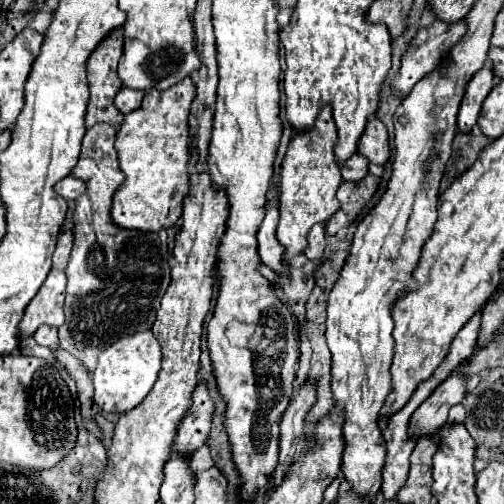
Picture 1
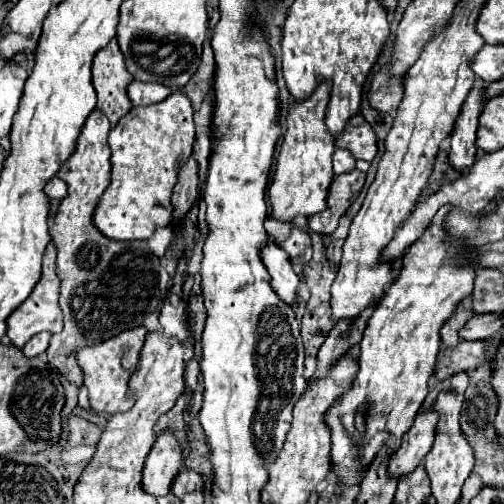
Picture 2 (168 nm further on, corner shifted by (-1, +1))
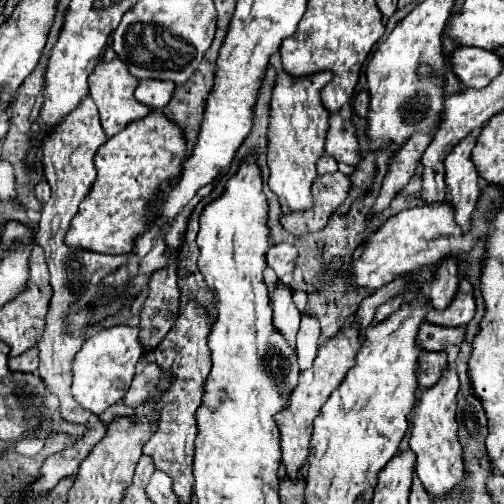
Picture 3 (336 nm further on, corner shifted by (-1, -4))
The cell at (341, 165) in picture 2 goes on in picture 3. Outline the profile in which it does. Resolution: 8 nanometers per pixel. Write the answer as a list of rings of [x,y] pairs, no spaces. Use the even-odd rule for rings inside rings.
[[[323,154],[317,162],[317,174],[333,174],[333,172],[337,172],[337,162],[331,156]]]

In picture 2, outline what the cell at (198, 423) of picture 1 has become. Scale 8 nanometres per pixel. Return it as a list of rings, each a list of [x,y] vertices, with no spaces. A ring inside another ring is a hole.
[[[167,429],[155,441],[151,455],[147,457],[143,469],[143,487],[151,495],[171,493],[171,483],[185,465],[185,451],[181,449],[179,439]]]

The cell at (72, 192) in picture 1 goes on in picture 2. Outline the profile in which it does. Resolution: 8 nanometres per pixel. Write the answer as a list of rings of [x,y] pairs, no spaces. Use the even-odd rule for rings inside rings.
[[[53,177],[45,185],[45,193],[51,199],[65,199],[67,197],[67,183],[63,183],[59,177]]]

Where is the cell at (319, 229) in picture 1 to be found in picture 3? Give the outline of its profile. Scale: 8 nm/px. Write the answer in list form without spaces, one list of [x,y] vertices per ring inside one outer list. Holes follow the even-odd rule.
[[[277,244],[267,250],[267,266],[275,270],[277,278],[293,272],[297,260],[297,248],[293,244]]]

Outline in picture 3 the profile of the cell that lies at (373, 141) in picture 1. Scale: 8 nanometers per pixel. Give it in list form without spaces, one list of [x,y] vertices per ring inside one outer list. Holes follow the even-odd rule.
[[[339,112],[329,114],[325,154],[333,156],[337,162],[345,162],[351,166],[355,166],[361,160],[359,142],[355,136],[355,126],[351,124],[351,120],[341,118]]]

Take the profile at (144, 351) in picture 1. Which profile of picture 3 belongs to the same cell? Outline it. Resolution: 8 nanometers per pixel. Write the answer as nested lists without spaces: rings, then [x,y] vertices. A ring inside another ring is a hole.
[[[123,324],[107,328],[107,330],[99,330],[91,338],[87,338],[83,348],[75,354],[73,396],[91,414],[99,416],[117,400],[121,400],[125,392],[129,390],[131,380],[135,376],[135,366],[143,354],[143,348],[139,348],[137,336],[139,336],[139,328],[131,328]]]

